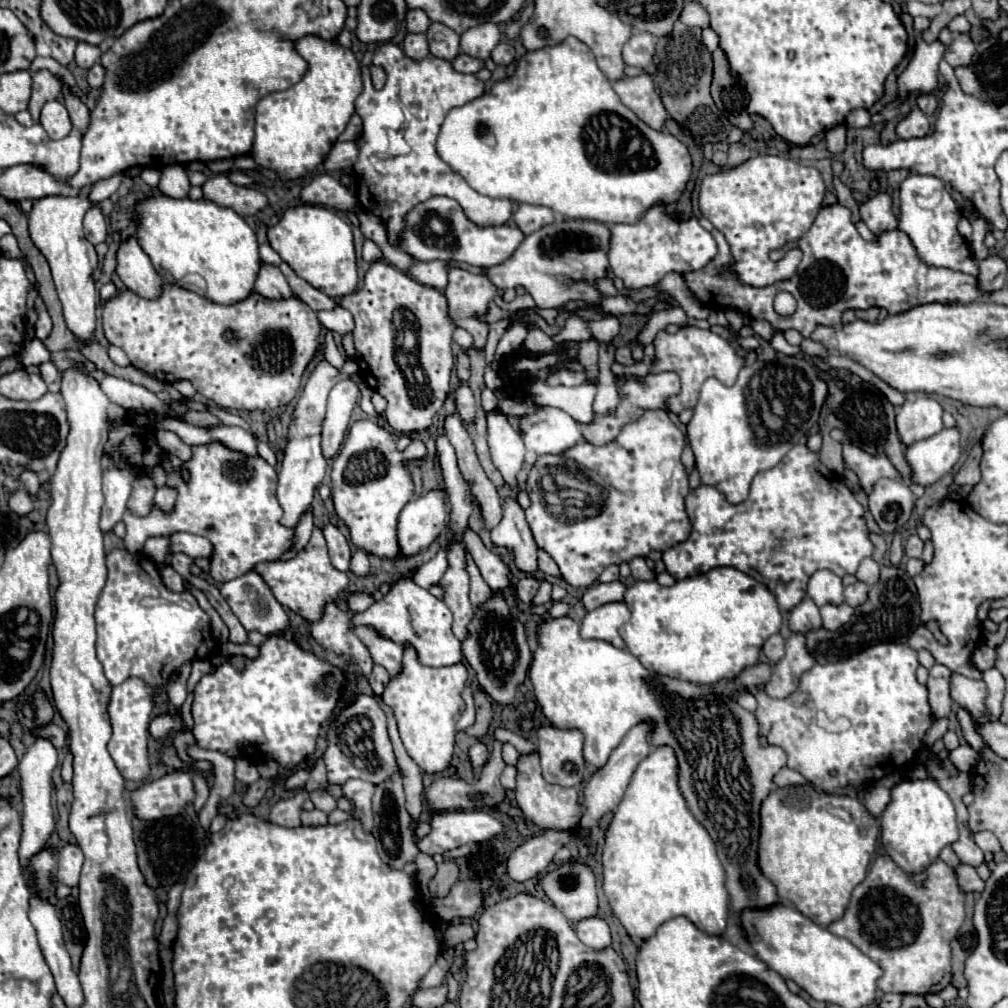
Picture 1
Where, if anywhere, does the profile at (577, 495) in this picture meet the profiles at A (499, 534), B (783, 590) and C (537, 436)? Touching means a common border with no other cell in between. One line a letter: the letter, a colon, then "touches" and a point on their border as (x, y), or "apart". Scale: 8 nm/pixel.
A: touches (530, 529)
B: touches (689, 522)
C: touches (559, 454)

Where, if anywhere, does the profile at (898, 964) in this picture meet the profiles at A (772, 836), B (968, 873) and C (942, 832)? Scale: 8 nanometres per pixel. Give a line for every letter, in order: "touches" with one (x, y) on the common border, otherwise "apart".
A: touches (852, 892)
B: touches (958, 882)
C: touches (904, 869)

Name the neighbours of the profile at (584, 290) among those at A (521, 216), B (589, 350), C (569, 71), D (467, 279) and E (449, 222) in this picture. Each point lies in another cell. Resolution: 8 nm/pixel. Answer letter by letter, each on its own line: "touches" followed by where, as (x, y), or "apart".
A: touches (542, 226)
B: apart
C: touches (581, 218)
D: touches (490, 281)
E: touches (507, 257)

